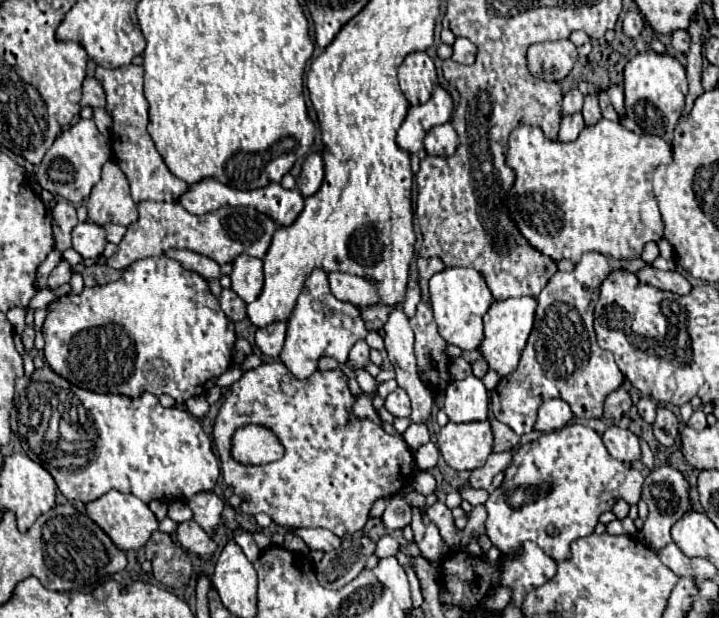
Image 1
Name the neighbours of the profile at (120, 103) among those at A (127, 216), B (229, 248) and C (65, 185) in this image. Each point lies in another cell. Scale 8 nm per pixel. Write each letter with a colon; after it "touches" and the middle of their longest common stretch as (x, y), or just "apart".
A: touches (126, 179)
B: touches (158, 201)
C: touches (111, 148)

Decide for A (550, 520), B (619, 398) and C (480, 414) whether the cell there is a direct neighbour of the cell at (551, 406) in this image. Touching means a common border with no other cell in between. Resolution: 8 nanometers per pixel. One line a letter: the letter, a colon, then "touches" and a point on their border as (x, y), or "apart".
A: touches (558, 429)
B: apart
C: apart

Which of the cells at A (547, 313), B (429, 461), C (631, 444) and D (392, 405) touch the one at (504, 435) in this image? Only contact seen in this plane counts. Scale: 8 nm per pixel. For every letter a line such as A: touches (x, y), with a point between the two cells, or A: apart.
A: touches (506, 425)
B: apart
C: apart
D: apart

